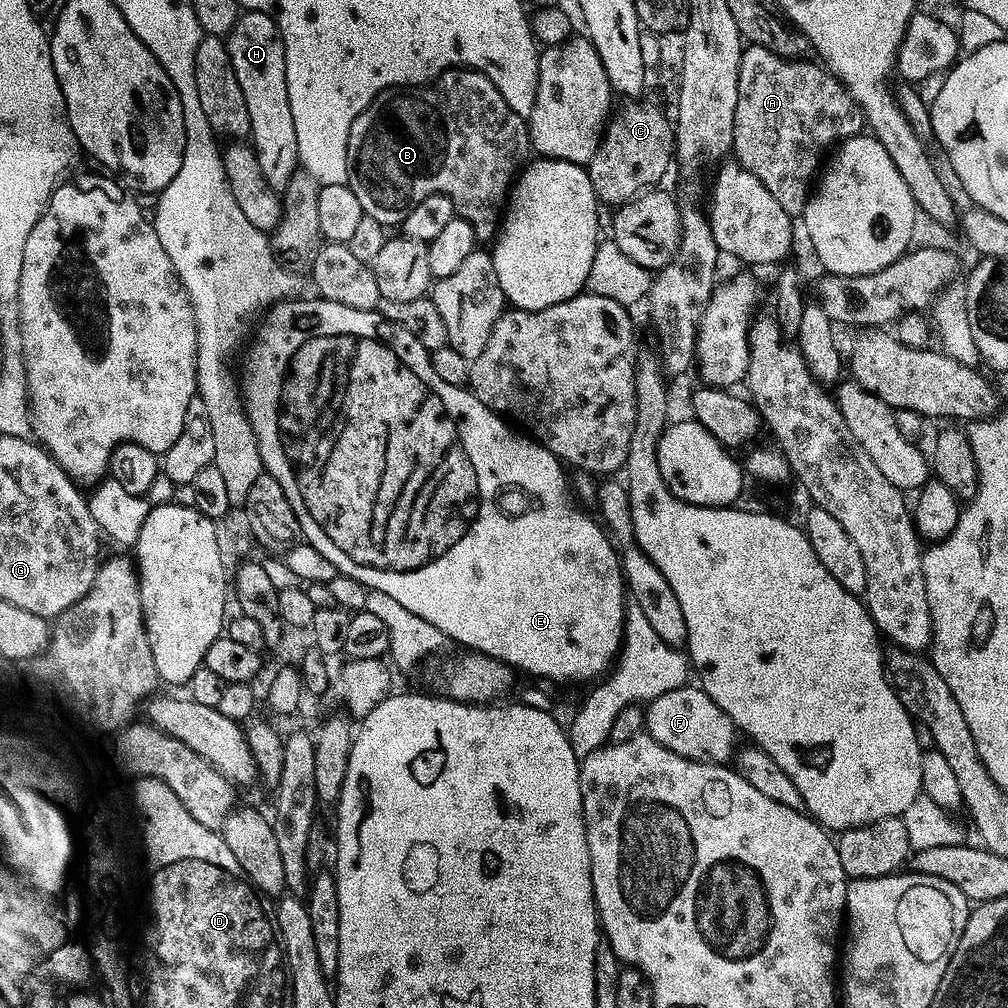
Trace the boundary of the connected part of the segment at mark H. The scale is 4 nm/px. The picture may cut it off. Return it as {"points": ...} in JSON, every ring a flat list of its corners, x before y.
{"points":[[245,11,228,33,226,43,238,86,242,86,246,98,252,127,250,144,260,172,269,188,281,190,291,182,300,163,298,138,294,134,294,118,290,111,286,41,271,16,264,12]]}

